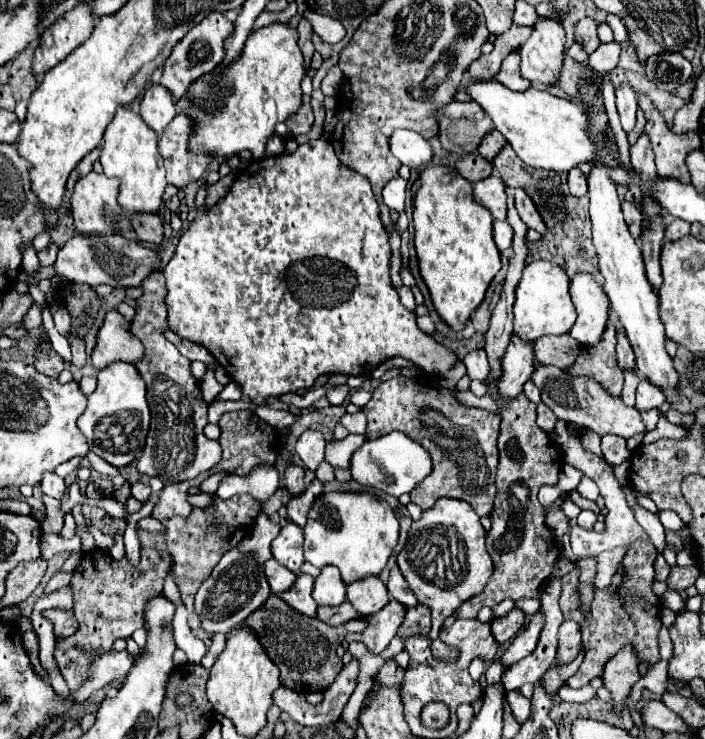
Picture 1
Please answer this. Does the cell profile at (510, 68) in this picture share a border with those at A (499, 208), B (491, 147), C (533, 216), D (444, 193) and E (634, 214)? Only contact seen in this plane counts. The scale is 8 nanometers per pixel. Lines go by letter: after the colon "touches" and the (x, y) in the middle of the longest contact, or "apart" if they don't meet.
A: apart
B: apart
C: apart
D: apart
E: apart

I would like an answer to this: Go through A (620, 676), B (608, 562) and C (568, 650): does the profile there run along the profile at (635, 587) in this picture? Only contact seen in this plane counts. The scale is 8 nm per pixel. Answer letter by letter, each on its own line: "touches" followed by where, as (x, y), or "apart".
A: touches (618, 650)
B: touches (615, 574)
C: touches (579, 628)

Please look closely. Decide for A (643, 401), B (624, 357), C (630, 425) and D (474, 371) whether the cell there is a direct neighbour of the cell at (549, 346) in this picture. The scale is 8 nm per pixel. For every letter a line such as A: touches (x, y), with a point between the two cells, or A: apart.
A: apart
B: apart
C: touches (555, 366)
D: apart

